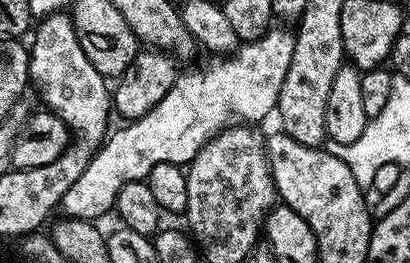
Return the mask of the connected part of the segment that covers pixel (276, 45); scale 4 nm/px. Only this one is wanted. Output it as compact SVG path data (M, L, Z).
M271 26L270 30L260 39L253 39L250 43L242 43L233 52L232 57L214 57L206 67L206 72L190 71L179 74L168 93L165 93L159 103L150 112L139 119L127 122L126 127L119 131L111 130L104 142L99 146L98 152L92 157L88 169L76 177L72 189L64 193L60 204L60 211L67 219L101 220L101 215L106 215L115 210L120 189L126 183L136 183L145 180L152 168L161 163L177 163L189 165L200 153L200 149L209 139L219 135L235 121L246 125L261 124L261 119L275 114L280 85L284 85L284 77L288 73L288 64L292 62L292 49L294 48L294 31Z

